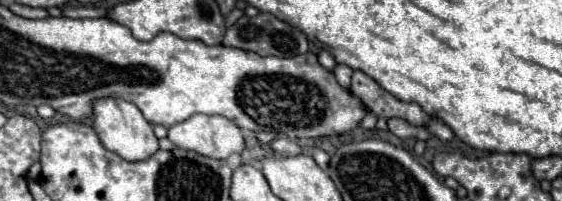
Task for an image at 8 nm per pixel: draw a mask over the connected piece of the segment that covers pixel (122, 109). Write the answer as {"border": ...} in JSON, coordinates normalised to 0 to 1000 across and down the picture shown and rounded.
{"border":[[[174,488],[164,507],[164,647],[171,647],[171,677],[178,687],[181,726],[189,746],[199,746],[203,766],[217,776],[221,796],[242,806],[260,796],[281,746],[281,687],[270,657],[270,627],[263,597],[249,567],[249,547],[217,488]]]}

